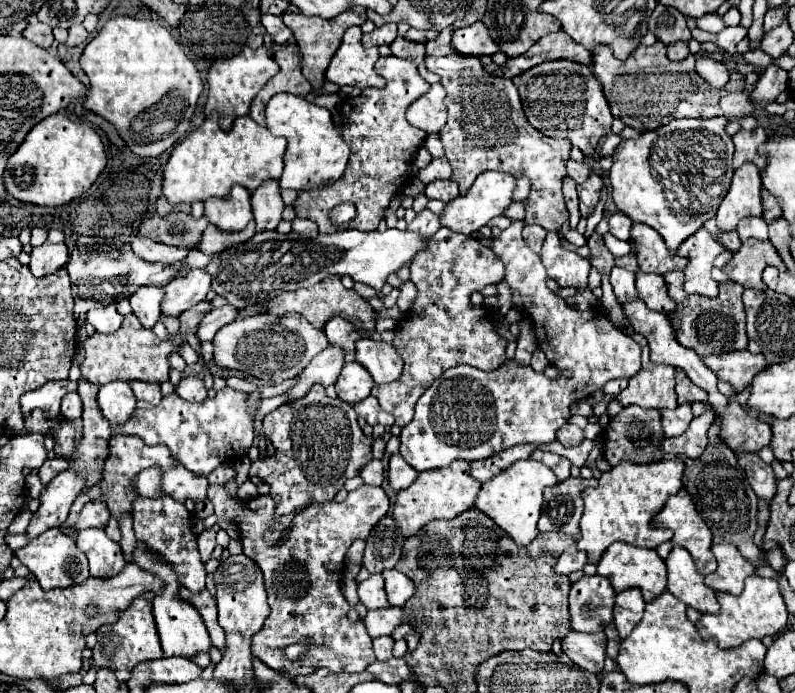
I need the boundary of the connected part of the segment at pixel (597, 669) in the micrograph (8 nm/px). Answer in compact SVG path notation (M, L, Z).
M569 631L569 635L561 641L563 653L585 671L591 671L599 675L603 671L605 661L605 645L607 637L605 633L575 633Z

